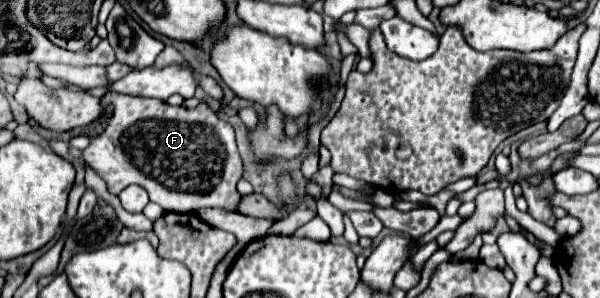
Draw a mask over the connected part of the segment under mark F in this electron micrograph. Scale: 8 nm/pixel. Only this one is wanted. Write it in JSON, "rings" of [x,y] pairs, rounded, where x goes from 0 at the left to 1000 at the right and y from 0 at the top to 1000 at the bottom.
{"rings":[[[177,309],[170,329],[170,362],[187,356],[187,389],[170,369],[170,389],[140,430],[117,436],[120,450],[140,450],[140,436],[177,416],[167,450],[150,456],[150,490],[140,503],[140,537],[177,604],[183,651],[197,658],[210,624],[230,617],[247,638],[250,671],[267,685],[277,711],[330,711],[333,698],[373,698],[393,705],[400,651],[393,638],[397,604],[403,597],[403,537],[390,477],[390,430],[367,403],[343,349],[333,349],[327,369],[307,356],[283,356],[260,329],[227,329],[200,309]]]}

